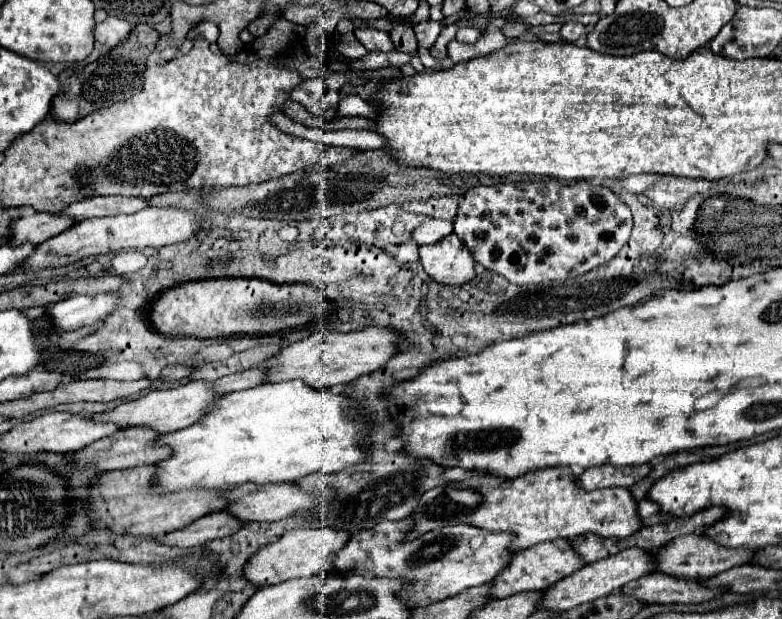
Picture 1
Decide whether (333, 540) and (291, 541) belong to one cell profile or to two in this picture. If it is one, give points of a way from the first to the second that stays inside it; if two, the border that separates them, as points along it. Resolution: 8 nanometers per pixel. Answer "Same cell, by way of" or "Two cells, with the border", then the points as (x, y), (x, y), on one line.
Same cell, by way of (312, 540)

